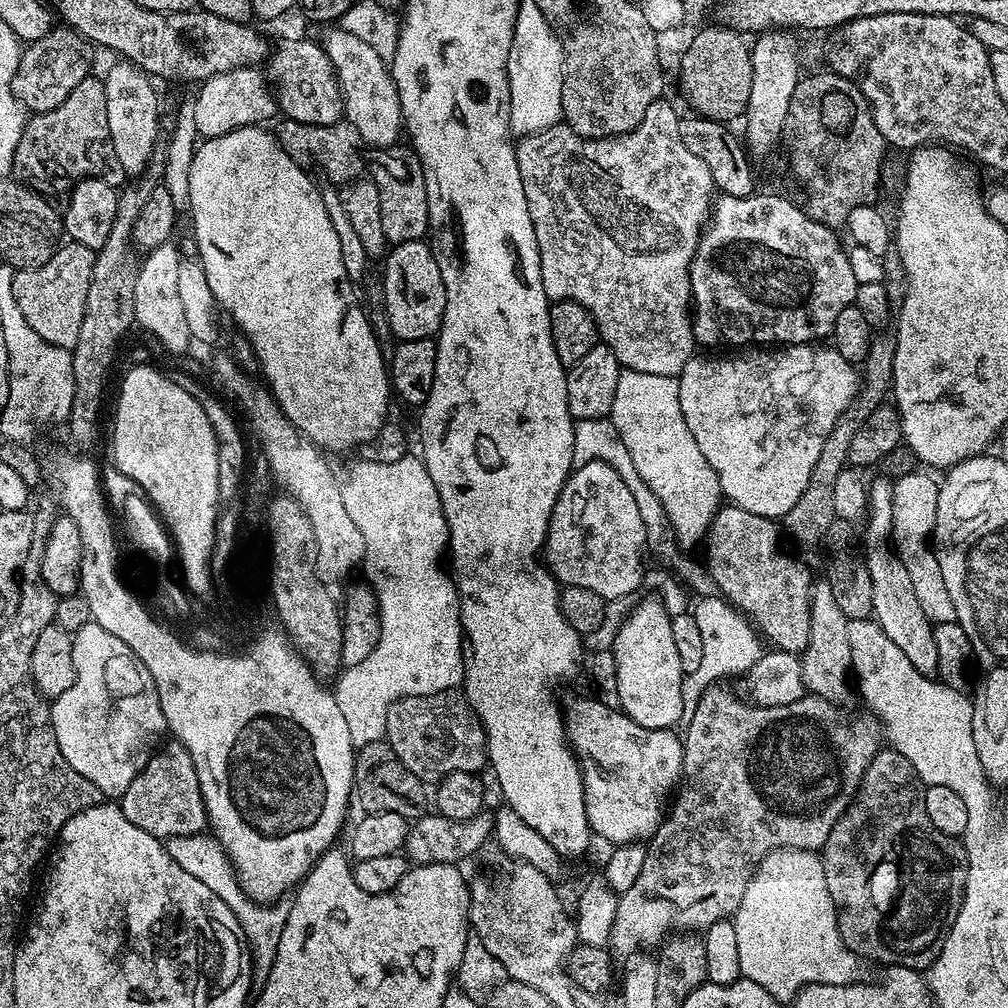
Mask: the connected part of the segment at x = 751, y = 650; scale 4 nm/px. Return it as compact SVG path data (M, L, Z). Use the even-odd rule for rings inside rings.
M714 595L699 597L697 604L692 608L703 641L703 657L696 671L685 675L682 688L682 718L680 724L687 726L694 718L707 689L712 684L726 680L734 674L747 673L752 665L756 664L763 656L764 644L757 634L755 627L725 598Z

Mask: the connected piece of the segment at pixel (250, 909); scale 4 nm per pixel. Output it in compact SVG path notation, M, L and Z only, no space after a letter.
M208 834L198 836L174 836L167 841L166 847L170 858L186 870L186 874L194 874L198 882L203 882L213 894L218 894L226 906L238 918L238 922L244 931L244 938L248 941L248 947L252 954L252 983L262 986L268 981L270 970L274 966L274 958L278 954L278 938L282 938L282 926L286 926L287 907L283 903L257 904L244 893L240 885L240 879L236 877L236 870L228 861L228 856L217 841Z

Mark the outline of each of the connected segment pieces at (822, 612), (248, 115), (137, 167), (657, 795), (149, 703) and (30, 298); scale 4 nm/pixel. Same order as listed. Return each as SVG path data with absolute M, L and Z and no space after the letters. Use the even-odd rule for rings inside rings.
M816 578L812 581L812 601L810 602L810 642L804 647L799 657L801 674L804 679L804 687L813 696L822 700L828 700L832 704L843 705L843 700L848 696L848 680L850 684L850 673L852 672L852 651L850 650L850 630L846 614L838 607L838 601L834 599L834 590L830 590L830 580L827 578Z
M259 67L232 69L228 73L218 73L199 85L200 93L194 98L193 112L197 133L211 138L233 132L239 128L263 125L272 115L277 115L278 107L273 89Z
M131 62L120 63L102 76L106 90L106 114L114 154L118 154L118 162L122 162L125 177L135 178L144 173L144 167L152 160L152 149L158 144L160 100L156 97L156 84L140 68Z
M599 698L576 700L566 708L566 712L566 735L569 745L578 753L584 774L584 801L588 825L593 833L598 834L599 839L601 836L609 840L612 846L647 841L660 829L666 816L668 795L671 792L673 795L674 789L681 783L684 770L683 739L667 728L638 726L638 722L624 715L623 711L607 708Z
M89 622L72 633L72 657L76 671L74 682L70 690L55 697L50 704L54 734L62 750L62 758L66 758L66 762L70 762L82 778L90 778L90 782L94 782L105 797L119 798L126 786L138 778L152 753L165 739L166 725L162 706L158 702L158 690L154 686L154 678L150 678L150 670L142 666L134 650L130 650L126 642L114 638L110 630L102 630L102 626L97 624Z
M64 242L53 251L50 262L40 268L22 268L14 278L14 298L22 318L30 322L34 334L59 348L71 350L78 342L78 330L82 330L82 318L86 314L86 294L90 294L90 282L94 274L96 252L81 244Z

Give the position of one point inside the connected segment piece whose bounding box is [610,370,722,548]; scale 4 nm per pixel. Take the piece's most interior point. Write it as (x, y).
(647, 413)

